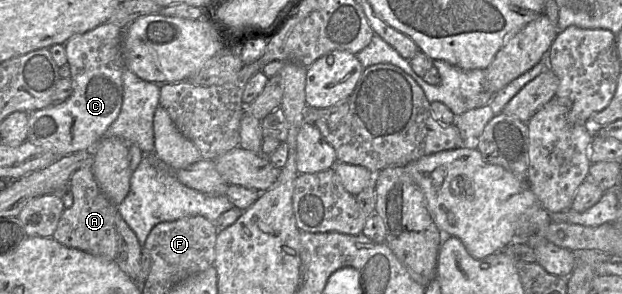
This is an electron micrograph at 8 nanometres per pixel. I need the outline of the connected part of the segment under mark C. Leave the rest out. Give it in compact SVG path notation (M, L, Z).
M106 22L90 31L72 36L64 44L71 73L72 94L61 104L52 104L29 113L27 141L58 156L90 150L97 145L116 120L122 106L124 30Z

